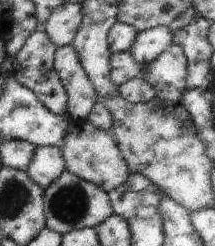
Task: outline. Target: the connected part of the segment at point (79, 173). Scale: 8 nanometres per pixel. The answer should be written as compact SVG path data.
M72 120L58 149L69 173L98 185L104 192L123 185L130 173L111 133L94 128L87 120Z

